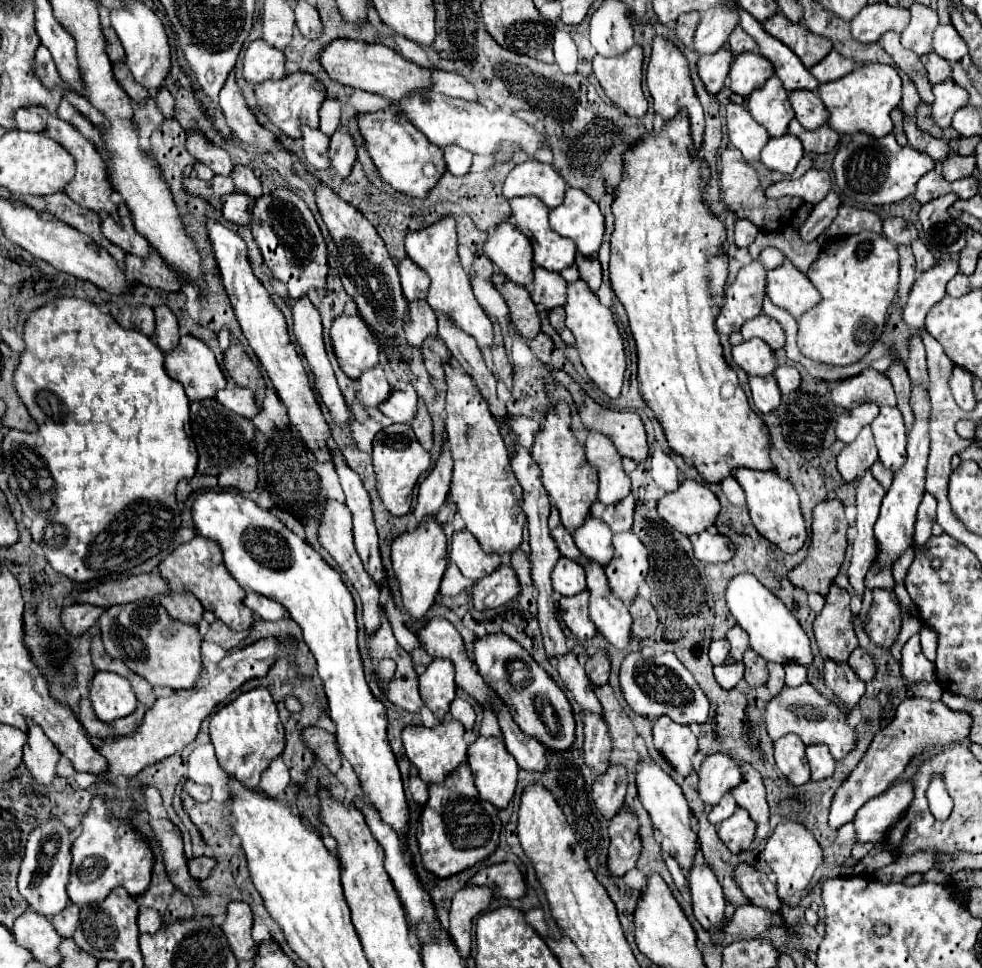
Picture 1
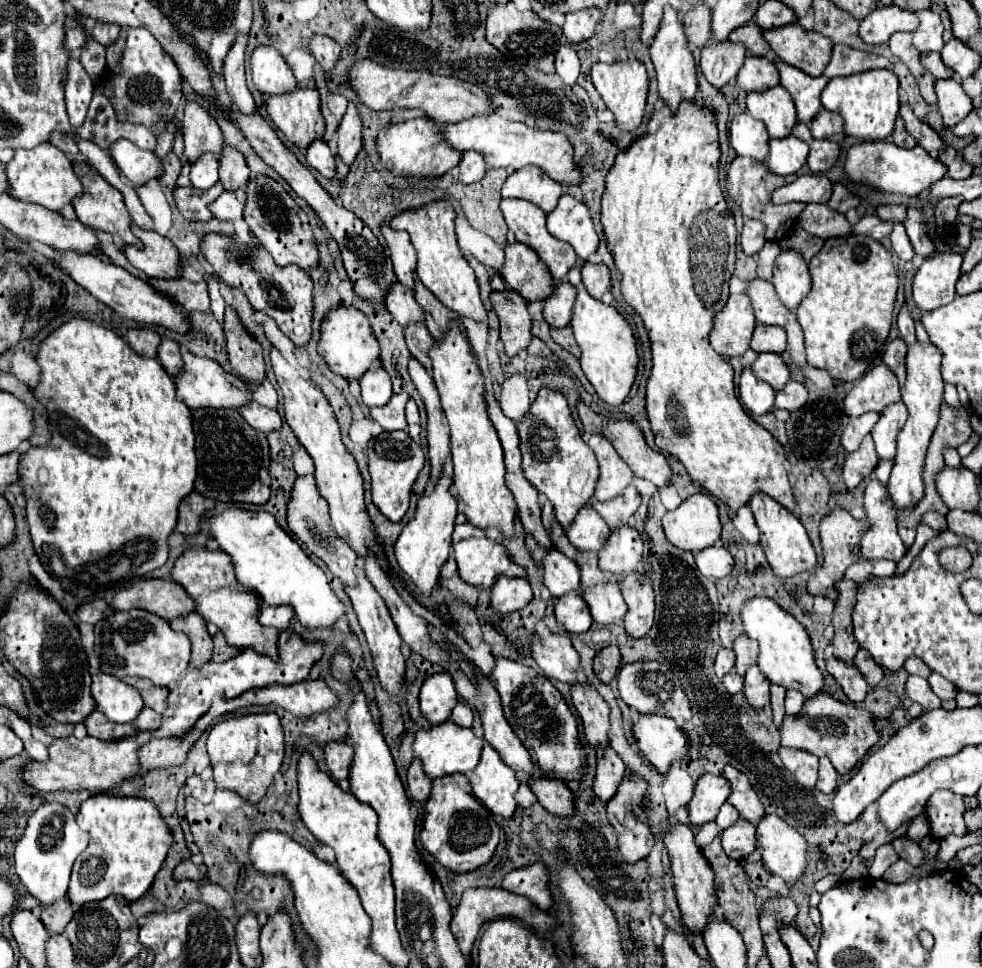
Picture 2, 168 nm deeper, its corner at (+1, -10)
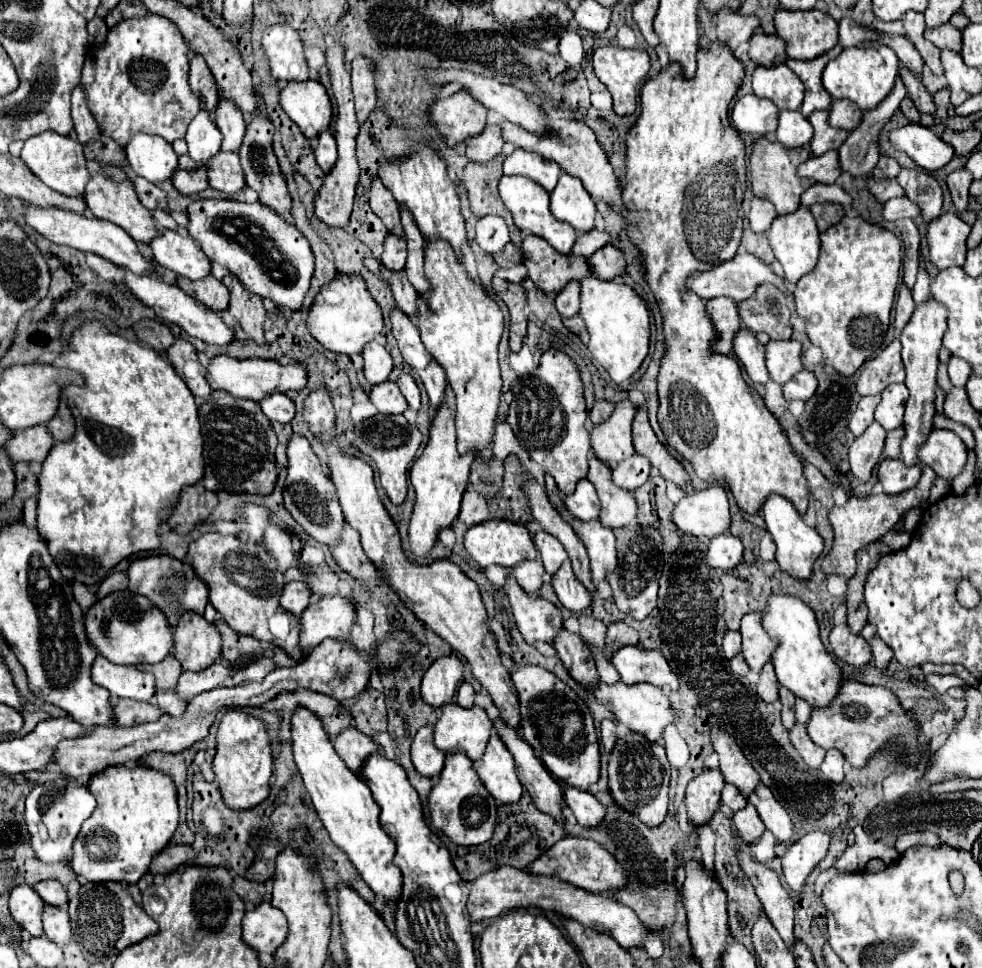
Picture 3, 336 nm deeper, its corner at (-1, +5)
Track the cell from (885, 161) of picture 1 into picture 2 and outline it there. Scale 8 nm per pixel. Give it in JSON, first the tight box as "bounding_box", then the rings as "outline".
{"bounding_box":[844,141,946,197],"outline":[[[892,141],[852,145],[844,161],[844,171],[846,171],[848,181],[854,185],[870,187],[880,193],[890,193],[890,195],[898,193],[898,195],[908,195],[908,197],[920,195],[934,181],[946,175],[946,167],[938,159],[932,159],[922,147],[916,145],[914,149],[902,149],[902,147],[896,147]]]}

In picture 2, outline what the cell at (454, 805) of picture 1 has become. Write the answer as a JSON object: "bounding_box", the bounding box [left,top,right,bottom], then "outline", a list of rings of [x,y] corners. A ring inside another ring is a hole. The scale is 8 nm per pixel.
{"bounding_box":[408,759,500,873],"outline":[[[414,759],[408,769],[408,789],[414,801],[426,803],[424,825],[420,833],[422,847],[448,871],[470,873],[486,865],[498,845],[500,829],[492,819],[492,813],[472,797],[472,787],[462,773],[446,775],[440,779],[426,779],[420,759]],[[432,787],[432,791],[430,791]],[[430,795],[430,797],[428,797]],[[428,799],[428,801],[426,801]]]}

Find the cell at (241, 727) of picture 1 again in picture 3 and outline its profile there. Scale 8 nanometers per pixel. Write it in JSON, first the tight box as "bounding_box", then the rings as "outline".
{"bounding_box":[214,710,272,810],"outline":[[[238,710],[226,712],[222,716],[218,734],[216,734],[216,756],[214,756],[214,774],[220,786],[224,804],[230,810],[250,810],[264,802],[270,794],[270,776],[272,776],[272,748],[266,734],[266,726]]]}

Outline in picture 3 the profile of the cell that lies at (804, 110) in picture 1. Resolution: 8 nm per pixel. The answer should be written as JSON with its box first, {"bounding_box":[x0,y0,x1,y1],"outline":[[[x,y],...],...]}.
{"bounding_box":[830,100,862,132],"outline":[[[834,100],[830,108],[830,126],[852,132],[862,120],[860,108],[852,104],[852,100]]]}

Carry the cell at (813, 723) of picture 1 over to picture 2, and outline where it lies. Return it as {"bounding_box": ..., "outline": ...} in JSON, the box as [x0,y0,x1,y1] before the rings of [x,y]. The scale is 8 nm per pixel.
{"bounding_box":[780,693,878,775],"outline":[[[818,693],[814,695],[814,699],[804,701],[804,707],[798,717],[784,717],[780,737],[782,747],[796,747],[814,753],[816,757],[828,757],[834,769],[840,775],[846,775],[878,741],[878,731],[868,711],[854,705],[844,705],[826,693]]]}

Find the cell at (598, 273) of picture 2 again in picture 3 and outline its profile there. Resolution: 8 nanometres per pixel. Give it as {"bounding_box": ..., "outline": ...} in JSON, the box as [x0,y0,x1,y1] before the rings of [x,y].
{"bounding_box":[588,244,626,280],"outline":[[[608,244],[608,246],[600,248],[596,254],[592,254],[592,258],[588,262],[592,266],[592,272],[602,280],[614,280],[616,276],[622,276],[626,270],[624,252],[612,244]]]}

